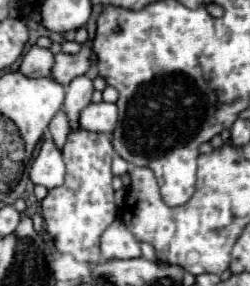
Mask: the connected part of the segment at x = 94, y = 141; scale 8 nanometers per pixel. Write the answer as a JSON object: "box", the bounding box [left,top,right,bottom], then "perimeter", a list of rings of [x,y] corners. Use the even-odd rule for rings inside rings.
{"box":[42,129,116,261],"perimeter":[[[84,129],[70,131],[62,149],[66,163],[66,181],[58,189],[50,189],[42,201],[42,217],[46,231],[60,253],[70,253],[76,261],[100,259],[100,235],[116,219],[114,191],[112,191],[112,135],[90,133]]]}

